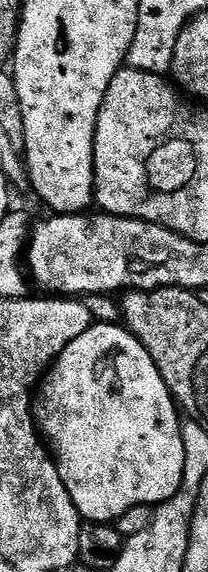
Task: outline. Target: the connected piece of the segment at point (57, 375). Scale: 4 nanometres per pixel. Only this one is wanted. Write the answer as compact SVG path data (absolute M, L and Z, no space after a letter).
M94 322L92 327L87 329L59 357L54 361L44 376L43 385L38 386L33 401L33 418L37 424L37 430L43 436L44 442L51 448L51 454L59 469L59 477L63 477L63 485L67 485L67 493L71 493L71 501L75 501L75 509L79 509L82 520L90 523L113 523L127 509L135 509L135 505L147 505L153 507L166 503L175 493L181 490L183 473L185 472L185 454L183 453L183 437L181 436L182 416L179 414L178 404L173 394L167 389L151 353L142 343L135 338L128 329L117 323Z

